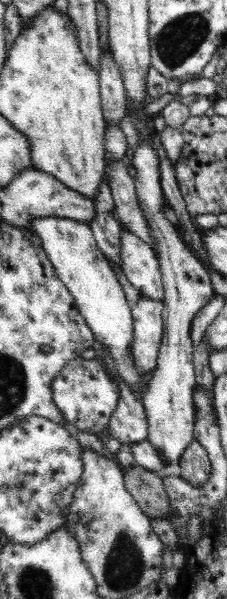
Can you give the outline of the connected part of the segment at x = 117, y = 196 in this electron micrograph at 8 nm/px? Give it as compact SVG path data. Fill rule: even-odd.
M113 162L109 170L109 181L111 181L111 191L116 208L118 221L125 229L135 233L141 240L144 240L159 259L159 253L155 249L155 237L151 235L147 217L141 209L139 197L135 190L135 181L127 173L127 167L122 162Z

